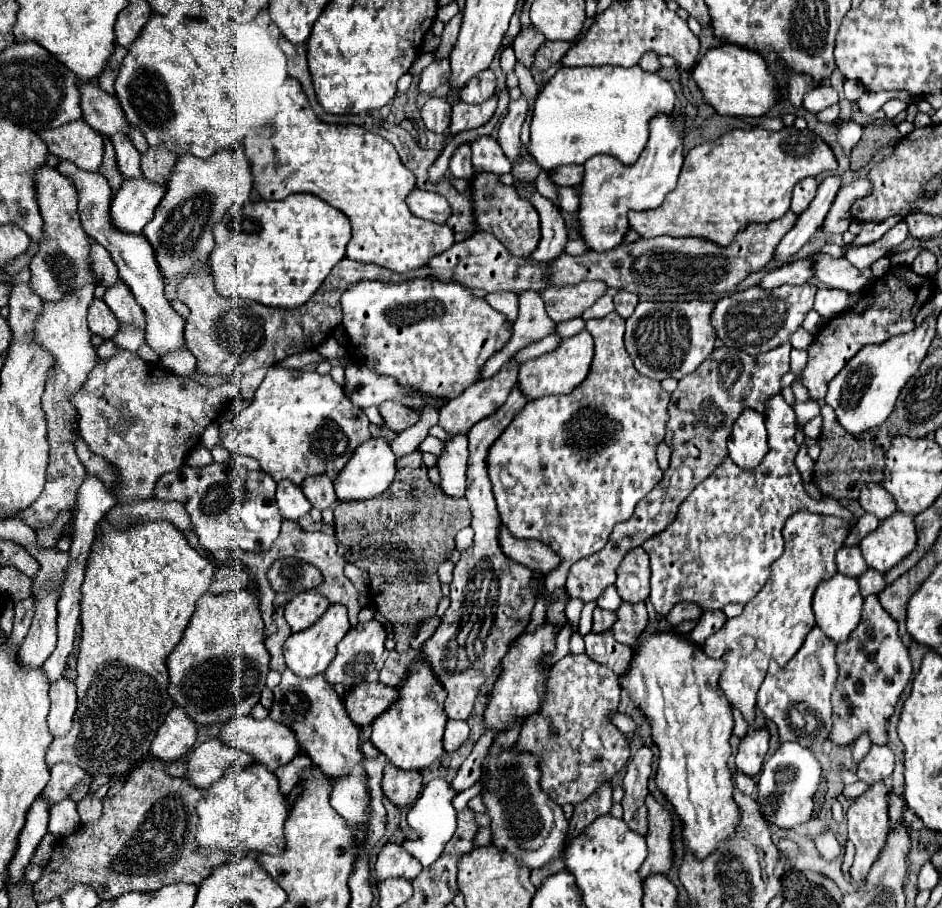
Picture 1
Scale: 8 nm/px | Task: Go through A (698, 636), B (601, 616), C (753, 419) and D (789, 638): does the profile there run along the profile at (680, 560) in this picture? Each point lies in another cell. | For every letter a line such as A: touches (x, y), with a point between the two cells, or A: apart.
A: touches (712, 610)
B: apart
C: touches (763, 456)
D: touches (784, 541)

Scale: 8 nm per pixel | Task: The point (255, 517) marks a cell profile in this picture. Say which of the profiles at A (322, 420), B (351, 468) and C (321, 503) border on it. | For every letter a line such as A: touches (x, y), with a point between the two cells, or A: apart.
A: touches (269, 475)
B: apart
C: apart

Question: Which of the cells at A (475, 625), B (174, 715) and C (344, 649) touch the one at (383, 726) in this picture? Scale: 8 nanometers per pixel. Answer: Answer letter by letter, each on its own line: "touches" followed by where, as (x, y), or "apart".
A: touches (439, 681)
B: apart
C: apart

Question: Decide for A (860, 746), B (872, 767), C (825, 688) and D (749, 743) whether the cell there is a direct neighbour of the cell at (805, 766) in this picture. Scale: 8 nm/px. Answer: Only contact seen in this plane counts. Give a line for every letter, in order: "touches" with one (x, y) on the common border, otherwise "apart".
A: apart
B: apart
C: touches (799, 743)
D: touches (762, 767)

